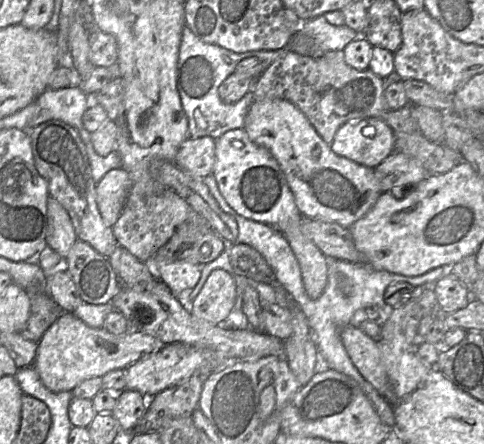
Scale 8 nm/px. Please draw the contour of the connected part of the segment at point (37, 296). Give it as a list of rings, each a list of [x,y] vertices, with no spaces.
[[[47,280],[45,285],[31,286],[25,291],[30,300],[30,315],[20,334],[25,339],[38,343],[64,311],[48,293]]]

